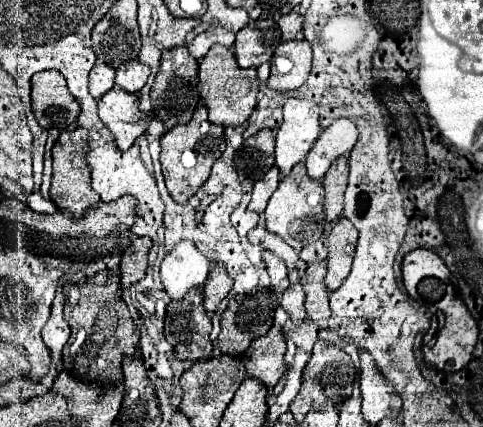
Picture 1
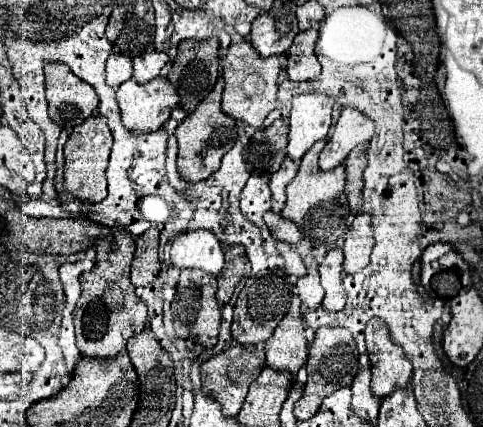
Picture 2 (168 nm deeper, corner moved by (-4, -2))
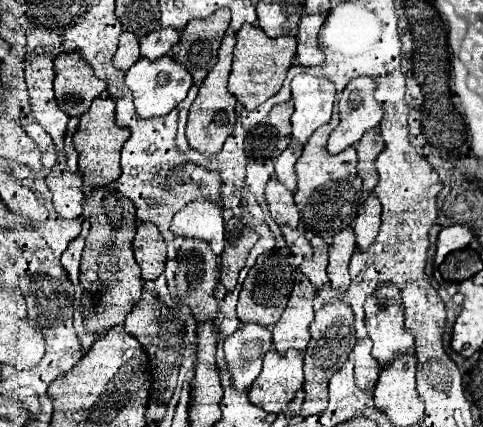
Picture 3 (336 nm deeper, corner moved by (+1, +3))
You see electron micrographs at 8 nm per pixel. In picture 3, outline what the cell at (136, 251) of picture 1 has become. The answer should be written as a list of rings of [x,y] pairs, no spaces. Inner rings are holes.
[[[142,223],[132,241],[136,263],[142,269],[142,279],[156,279],[164,271],[166,243],[154,223]]]

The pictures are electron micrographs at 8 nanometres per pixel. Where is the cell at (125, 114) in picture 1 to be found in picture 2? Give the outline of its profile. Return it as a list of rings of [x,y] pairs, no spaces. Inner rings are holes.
[[[135,78],[125,80],[119,90],[117,90],[117,102],[121,108],[121,120],[123,126],[127,126],[131,132],[155,132],[159,128],[163,128],[163,124],[169,120],[171,112],[177,108],[179,104],[179,92],[177,86],[173,86],[167,78],[153,78],[147,84],[139,84]]]

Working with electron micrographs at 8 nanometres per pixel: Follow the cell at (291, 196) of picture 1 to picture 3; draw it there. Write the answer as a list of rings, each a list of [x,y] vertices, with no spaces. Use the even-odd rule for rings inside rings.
[[[334,109],[332,119],[328,125],[320,127],[304,145],[300,159],[296,161],[296,193],[294,203],[300,211],[300,223],[304,229],[312,231],[314,235],[328,239],[334,237],[338,231],[352,225],[356,217],[356,209],[362,197],[362,181],[356,175],[356,149],[348,147],[338,155],[328,155],[326,139],[338,127],[338,111]]]

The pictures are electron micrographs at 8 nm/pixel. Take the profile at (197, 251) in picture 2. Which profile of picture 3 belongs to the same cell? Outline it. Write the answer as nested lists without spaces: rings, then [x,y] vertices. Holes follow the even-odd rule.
[[[198,199],[192,205],[186,205],[174,215],[170,231],[178,237],[206,241],[216,255],[224,249],[224,221],[218,203]]]

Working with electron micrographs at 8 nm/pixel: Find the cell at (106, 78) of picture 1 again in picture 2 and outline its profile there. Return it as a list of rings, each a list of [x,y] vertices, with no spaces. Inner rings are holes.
[[[111,54],[105,70],[107,84],[113,88],[119,88],[119,84],[129,80],[131,76],[133,76],[133,60],[125,54]]]

